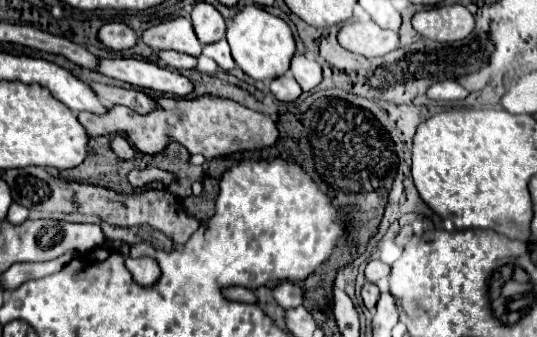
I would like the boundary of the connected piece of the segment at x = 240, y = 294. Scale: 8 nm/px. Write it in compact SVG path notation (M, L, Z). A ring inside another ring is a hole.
M232 286L224 290L224 296L228 300L236 300L236 302L246 302L246 304L258 304L258 298L254 296L252 290L242 288L242 286Z

